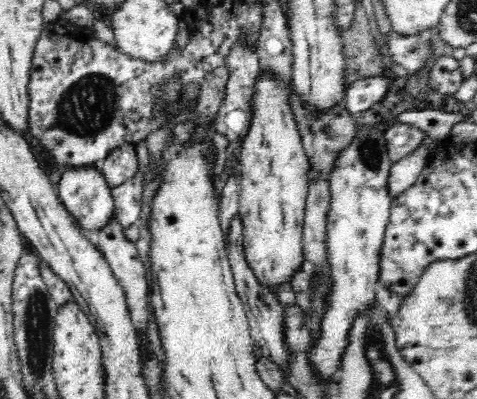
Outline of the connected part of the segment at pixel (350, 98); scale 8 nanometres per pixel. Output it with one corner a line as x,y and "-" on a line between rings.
382,75
356,80
356,82
352,82
352,84
348,85
346,90
344,90
344,106
351,114
365,112
369,110
373,105
380,103
386,97
390,86
391,81
384,79

